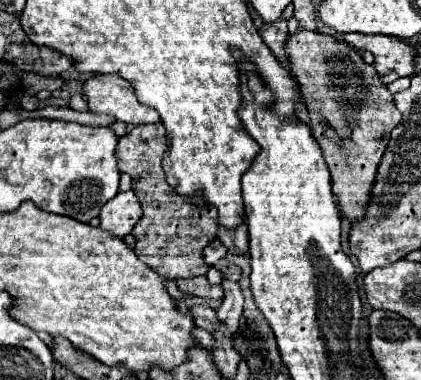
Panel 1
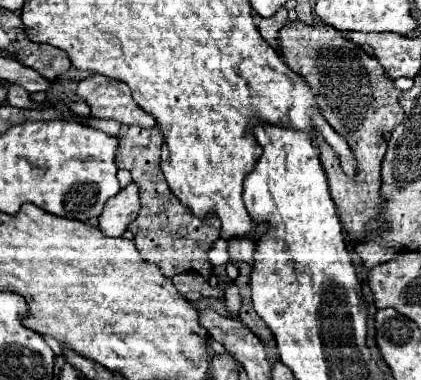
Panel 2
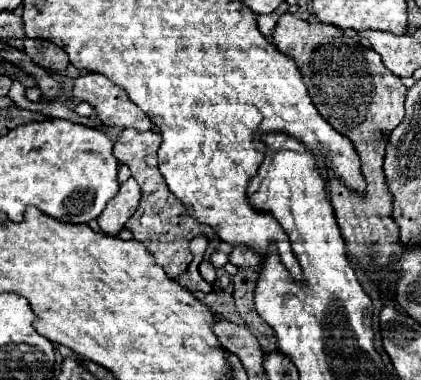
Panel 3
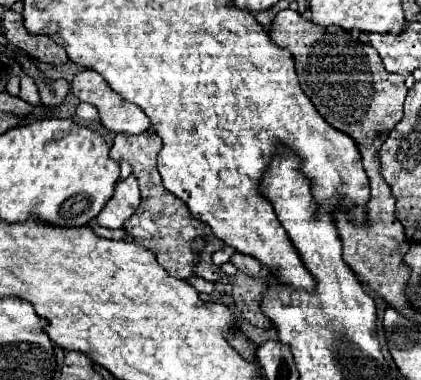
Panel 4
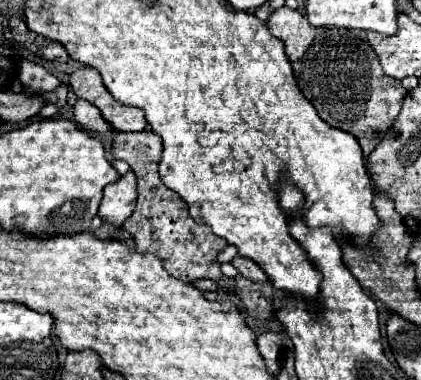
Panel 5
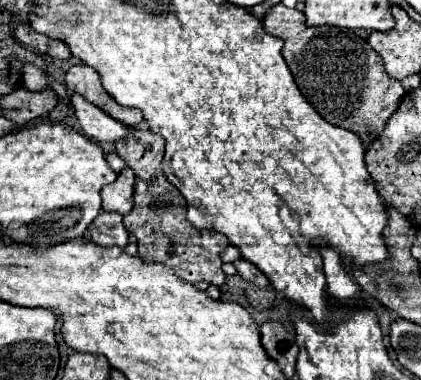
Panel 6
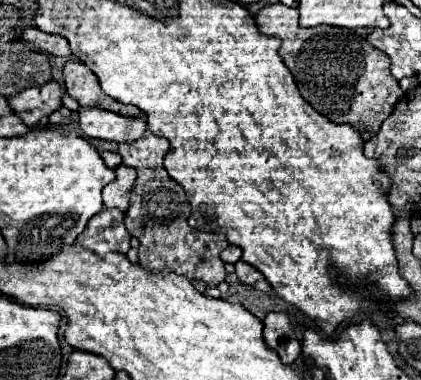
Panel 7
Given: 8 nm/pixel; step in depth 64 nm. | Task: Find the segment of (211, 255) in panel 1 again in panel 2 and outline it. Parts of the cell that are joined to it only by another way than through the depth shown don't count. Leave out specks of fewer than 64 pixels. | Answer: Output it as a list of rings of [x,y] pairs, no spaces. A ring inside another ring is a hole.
[[[220,238],[220,240],[212,246],[212,250],[208,252],[208,260],[210,260],[210,264],[212,264],[214,268],[228,264],[228,242]]]

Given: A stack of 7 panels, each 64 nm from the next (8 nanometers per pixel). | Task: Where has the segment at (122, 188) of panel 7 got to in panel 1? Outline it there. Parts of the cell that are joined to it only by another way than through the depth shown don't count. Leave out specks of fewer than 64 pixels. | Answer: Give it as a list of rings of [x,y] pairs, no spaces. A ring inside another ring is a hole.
[[[132,190],[118,192],[116,198],[108,200],[100,212],[100,228],[110,232],[116,238],[124,238],[132,232],[134,224],[142,216],[140,202]]]

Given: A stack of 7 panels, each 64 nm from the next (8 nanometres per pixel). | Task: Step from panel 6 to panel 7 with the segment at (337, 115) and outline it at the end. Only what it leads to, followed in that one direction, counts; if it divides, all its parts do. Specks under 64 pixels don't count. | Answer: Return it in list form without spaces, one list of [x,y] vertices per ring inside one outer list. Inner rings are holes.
[[[282,2],[262,8],[254,20],[262,34],[282,40],[278,52],[294,74],[302,98],[332,122],[354,126],[364,140],[376,134],[384,118],[392,114],[396,102],[402,98],[404,92],[390,74],[388,56],[354,30],[336,26],[300,28],[298,10]]]

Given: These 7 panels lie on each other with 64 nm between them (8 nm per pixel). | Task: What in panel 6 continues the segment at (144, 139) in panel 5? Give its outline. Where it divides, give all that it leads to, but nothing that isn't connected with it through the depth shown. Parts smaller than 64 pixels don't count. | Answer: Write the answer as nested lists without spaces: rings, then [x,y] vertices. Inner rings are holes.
[[[136,130],[130,136],[116,142],[116,154],[136,174],[134,208],[124,216],[124,226],[138,238],[138,256],[148,262],[160,262],[172,268],[180,278],[196,284],[206,280],[212,286],[222,286],[226,274],[222,272],[220,252],[228,246],[228,240],[212,230],[196,230],[186,220],[186,200],[174,184],[168,184],[160,164],[164,156],[166,140],[150,130]]]

